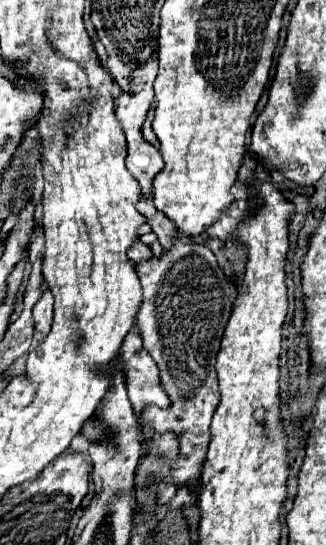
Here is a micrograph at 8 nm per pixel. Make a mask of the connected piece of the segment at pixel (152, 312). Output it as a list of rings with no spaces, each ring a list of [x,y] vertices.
[[[182,240],[174,242],[162,256],[152,256],[150,260],[136,264],[136,274],[144,294],[140,314],[136,314],[136,328],[140,330],[144,348],[158,364],[160,384],[172,402],[166,410],[144,406],[140,430],[146,440],[166,432],[176,434],[180,454],[172,466],[170,478],[174,486],[186,486],[192,494],[198,494],[200,474],[208,452],[210,420],[220,404],[214,364],[224,328],[232,314],[236,286],[224,276],[208,246]]]

